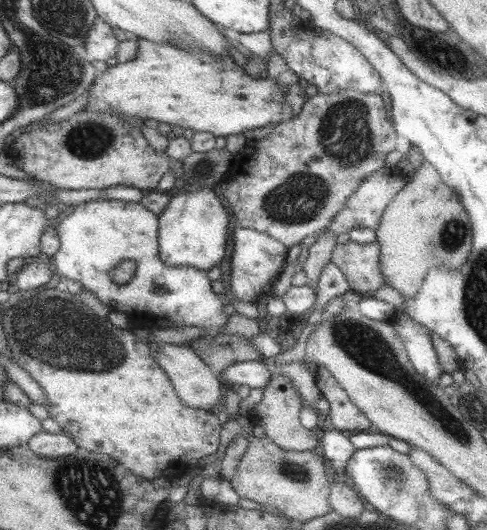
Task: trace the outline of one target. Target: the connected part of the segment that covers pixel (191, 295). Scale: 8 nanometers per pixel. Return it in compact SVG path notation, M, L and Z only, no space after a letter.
M95 200L89 203L83 203L79 206L75 206L70 209L62 219L56 222L57 230L60 232L62 238L62 249L53 256L52 263L55 268L58 269L58 274L66 279L81 282L85 288L94 292L103 302L111 305L115 310L126 313L127 316L149 316L149 318L159 318L159 320L165 320L169 324L159 324L161 328L165 326L196 326L201 327L204 330L204 334L201 337L214 337L219 333L224 333L224 324L228 319L228 316L223 312L223 302L221 298L211 289L211 280L207 277L207 273L203 270L199 270L194 266L184 267L178 270L175 267L171 267L164 263L159 257L160 254L160 236L159 236L159 216L153 214L151 210L145 208L140 202L125 202L123 200Z

